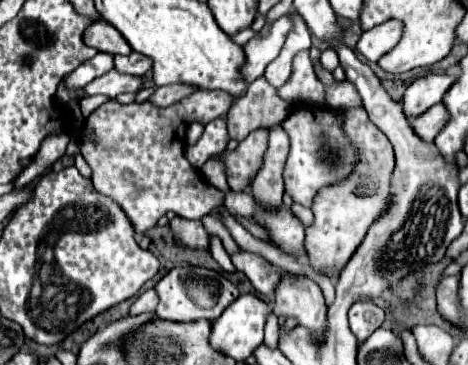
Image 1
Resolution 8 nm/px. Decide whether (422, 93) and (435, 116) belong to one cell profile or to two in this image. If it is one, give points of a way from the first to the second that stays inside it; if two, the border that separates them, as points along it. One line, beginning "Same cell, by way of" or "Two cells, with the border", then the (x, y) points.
Two cells, with the border (411, 120), (418, 118), (428, 111), (430, 107), (442, 102)

